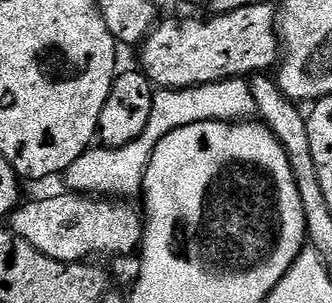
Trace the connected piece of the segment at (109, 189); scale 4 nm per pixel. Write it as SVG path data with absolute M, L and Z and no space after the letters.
M247 79L219 80L213 84L199 84L193 88L162 88L155 93L153 109L145 132L121 148L93 146L81 154L62 180L68 183L67 191L93 198L132 198L141 191L144 175L156 144L174 130L198 122L222 120L225 122L248 122L257 115L252 85Z

